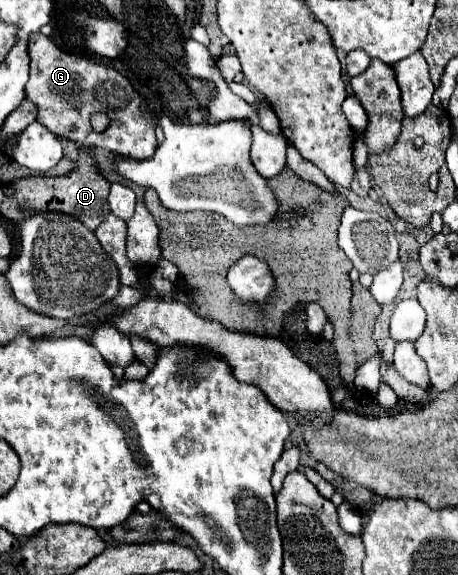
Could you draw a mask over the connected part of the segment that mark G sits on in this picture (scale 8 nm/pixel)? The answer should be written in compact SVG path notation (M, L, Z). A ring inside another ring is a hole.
M42 33L32 35L28 53L32 61L26 97L38 107L38 123L42 123L48 131L78 145L100 147L132 159L150 159L156 153L156 119L146 109L144 99L120 71L84 57L68 55ZM96 111L104 111L110 117L110 127L104 133L96 133L90 127L90 115Z

